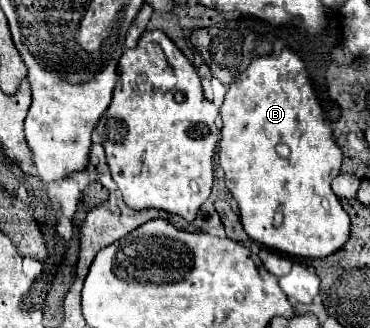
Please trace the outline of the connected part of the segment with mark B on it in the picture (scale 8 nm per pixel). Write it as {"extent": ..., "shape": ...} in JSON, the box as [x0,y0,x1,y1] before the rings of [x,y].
{"extent":[219,48,351,258],"shape":[[[283,48],[281,56],[255,58],[249,70],[229,86],[219,110],[223,118],[219,166],[225,170],[227,188],[239,204],[245,232],[255,242],[289,256],[325,258],[337,252],[347,242],[351,226],[347,212],[331,190],[331,180],[339,174],[343,152],[335,144],[333,130],[315,96],[303,60],[289,48]]]}

